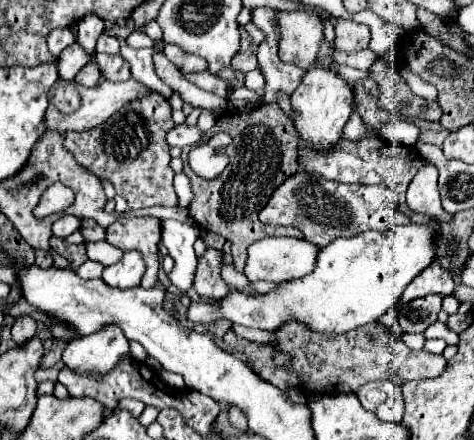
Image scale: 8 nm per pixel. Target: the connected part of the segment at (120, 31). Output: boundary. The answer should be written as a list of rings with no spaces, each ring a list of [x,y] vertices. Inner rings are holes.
[[[131,17],[126,20],[126,26],[113,26],[111,30],[105,30],[107,34],[113,34],[115,38],[126,39],[127,36],[134,30],[134,21]]]

